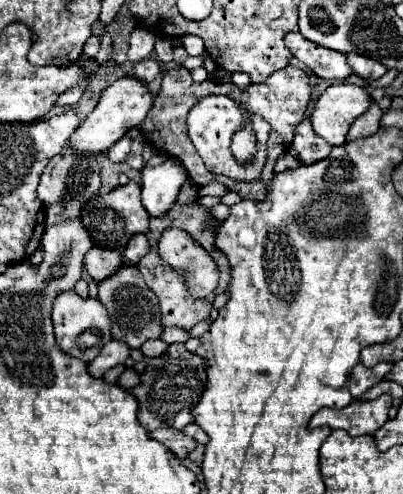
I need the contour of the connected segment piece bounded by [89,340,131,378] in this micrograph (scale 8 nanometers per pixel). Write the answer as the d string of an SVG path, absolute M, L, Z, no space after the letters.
M115 340L107 342L103 346L103 350L99 352L99 356L93 362L89 362L91 374L97 378L97 376L103 376L109 368L113 368L117 364L125 364L129 358L129 352L131 352L131 348L125 342L115 342Z

